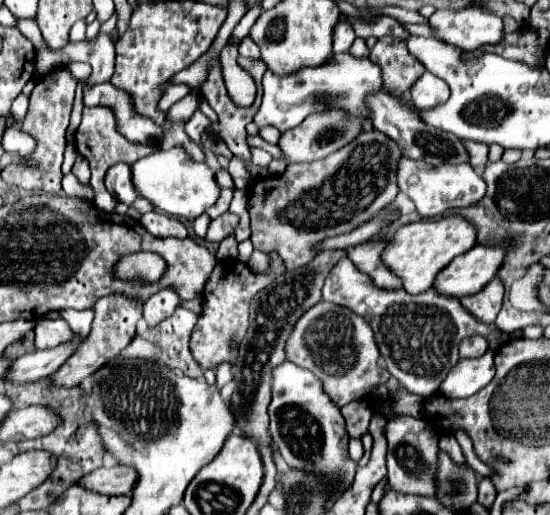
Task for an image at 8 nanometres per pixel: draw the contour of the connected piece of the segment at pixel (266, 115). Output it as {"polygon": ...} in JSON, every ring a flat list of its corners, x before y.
{"polygon":[[351,53,335,55,327,65,299,69,299,73,291,73,291,77,275,77,271,71,263,75,263,99,261,107,255,113,253,121,257,127,273,125,279,131,293,129,305,121,305,117,313,113,327,113,331,107,339,109,351,117,359,117,363,131,373,131,373,123,369,117,367,95,387,93,383,86,381,68,370,59,359,59]]}

